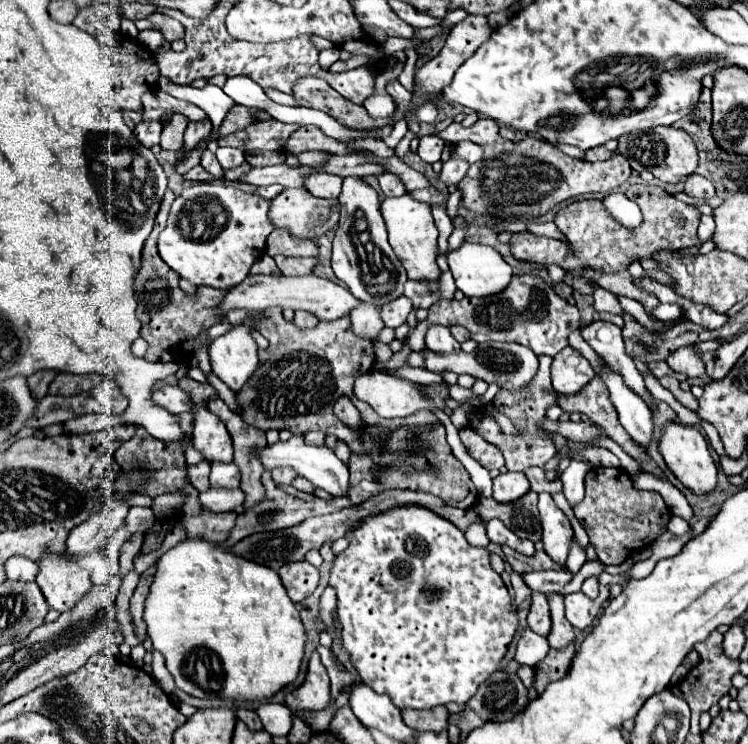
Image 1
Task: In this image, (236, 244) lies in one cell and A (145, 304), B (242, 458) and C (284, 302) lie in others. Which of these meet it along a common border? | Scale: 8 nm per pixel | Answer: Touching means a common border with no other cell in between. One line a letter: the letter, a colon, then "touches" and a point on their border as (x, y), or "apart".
A: touches (157, 245)
B: apart
C: touches (239, 283)

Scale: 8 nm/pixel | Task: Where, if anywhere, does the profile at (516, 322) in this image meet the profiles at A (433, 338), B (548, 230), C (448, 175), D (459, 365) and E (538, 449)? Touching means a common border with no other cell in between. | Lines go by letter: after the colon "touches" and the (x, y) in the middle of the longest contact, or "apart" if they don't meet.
A: touches (432, 326)
B: apart
C: apart
D: touches (513, 342)
E: touches (545, 354)

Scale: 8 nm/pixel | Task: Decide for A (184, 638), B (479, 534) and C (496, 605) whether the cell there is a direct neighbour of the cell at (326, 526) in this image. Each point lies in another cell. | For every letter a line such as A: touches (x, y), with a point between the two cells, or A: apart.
A: touches (253, 560)
B: touches (472, 525)
C: touches (409, 503)

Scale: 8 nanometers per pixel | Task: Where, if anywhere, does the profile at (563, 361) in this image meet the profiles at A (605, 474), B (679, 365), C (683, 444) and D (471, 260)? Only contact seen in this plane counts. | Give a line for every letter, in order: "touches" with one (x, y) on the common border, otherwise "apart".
A: apart
B: apart
C: apart
D: apart

